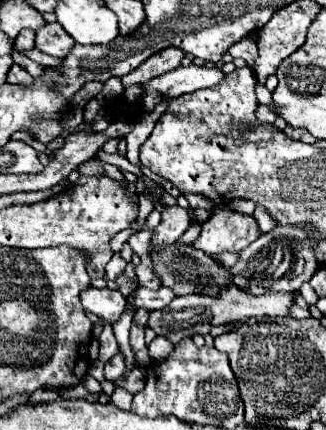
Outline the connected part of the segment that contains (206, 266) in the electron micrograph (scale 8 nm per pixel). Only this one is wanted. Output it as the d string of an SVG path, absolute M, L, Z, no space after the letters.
M171 244L171 246L163 246L163 250L155 250L153 246L149 246L149 256L153 260L153 272L157 274L157 278L161 280L163 288L171 288L175 290L177 296L185 296L197 292L197 294L221 294L223 288L229 288L231 282L231 270L225 268L221 262L217 262L215 258L211 258L209 254L203 254L201 250L195 250L193 244Z

